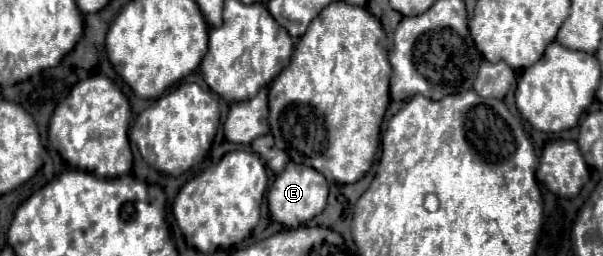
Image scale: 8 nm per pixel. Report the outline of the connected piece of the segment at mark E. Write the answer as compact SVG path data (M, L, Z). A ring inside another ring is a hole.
M290 161L286 165L286 169L274 179L274 183L270 185L267 193L271 219L282 223L288 229L296 229L296 227L304 225L306 221L314 219L316 215L320 215L326 207L326 199L328 199L326 177L322 173L318 173L316 169L312 169L308 165L298 165L294 161Z

